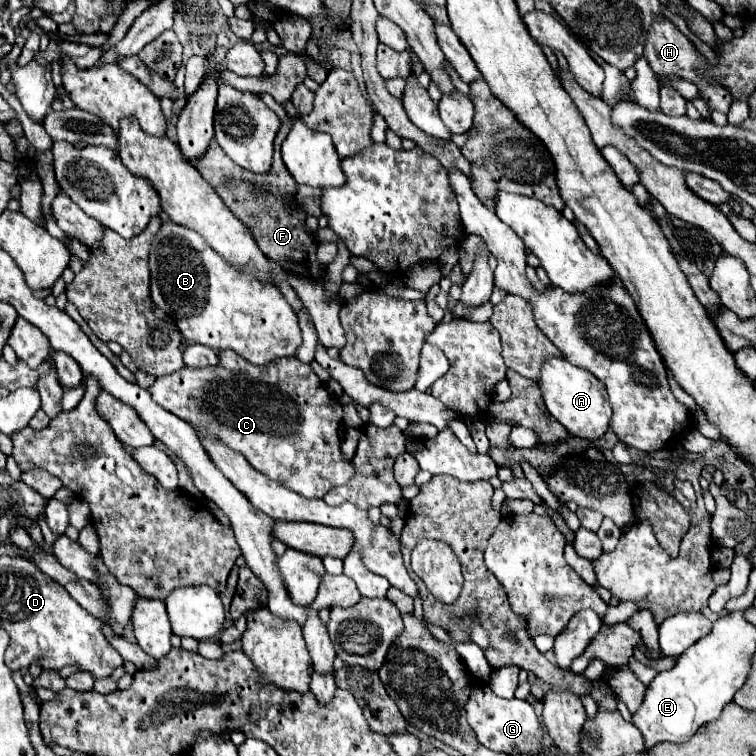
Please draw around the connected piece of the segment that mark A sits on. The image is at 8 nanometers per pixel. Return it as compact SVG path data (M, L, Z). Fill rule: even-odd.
M547 358L541 366L541 378L539 378L539 388L543 392L543 400L551 416L559 424L567 428L571 436L579 436L585 440L597 440L601 438L611 420L611 404L607 400L607 390L591 372L577 368L575 364L569 364L565 358Z

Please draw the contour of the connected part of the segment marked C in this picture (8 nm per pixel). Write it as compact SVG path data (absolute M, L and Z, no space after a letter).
M233 350L219 352L219 364L207 368L181 368L179 372L159 376L147 392L151 398L179 416L195 430L205 430L205 434L217 438L231 450L241 452L247 462L269 476L271 480L281 482L285 488L303 494L305 498L323 498L331 488L345 484L351 478L351 462L343 460L339 450L341 446L341 422L343 410L337 398L331 398L323 382L309 368L309 364L299 362L295 356L277 358L263 366L251 364Z

